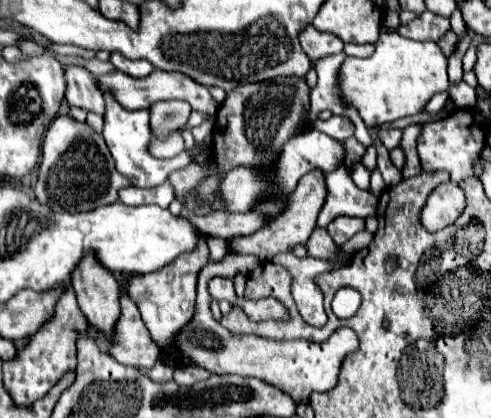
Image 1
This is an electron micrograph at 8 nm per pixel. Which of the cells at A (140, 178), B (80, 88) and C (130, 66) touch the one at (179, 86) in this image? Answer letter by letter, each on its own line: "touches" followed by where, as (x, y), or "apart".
A: touches (121, 104)
B: touches (98, 84)
C: touches (131, 75)

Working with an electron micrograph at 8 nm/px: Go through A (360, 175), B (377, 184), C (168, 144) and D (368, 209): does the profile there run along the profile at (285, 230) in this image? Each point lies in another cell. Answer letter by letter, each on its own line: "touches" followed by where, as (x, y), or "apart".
A: apart
B: apart
C: apart
D: touches (323, 200)

